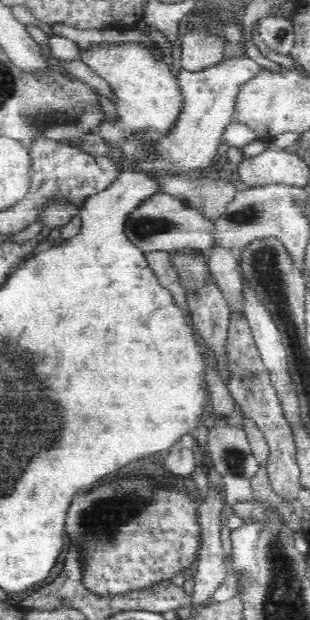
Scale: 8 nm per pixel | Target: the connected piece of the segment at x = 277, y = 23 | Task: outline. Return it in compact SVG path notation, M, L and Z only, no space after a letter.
M265 17L258 27L259 35L269 49L279 55L288 55L294 46L292 21L278 17Z

